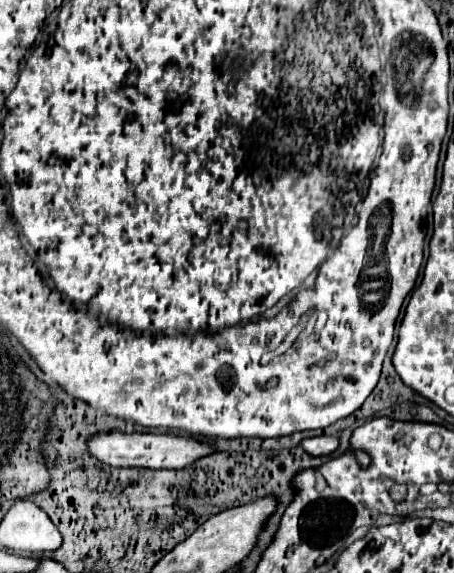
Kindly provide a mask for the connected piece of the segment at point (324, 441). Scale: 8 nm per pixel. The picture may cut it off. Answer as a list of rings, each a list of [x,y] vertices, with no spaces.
[[[315,436],[315,438],[305,438],[301,442],[301,448],[313,456],[325,456],[331,454],[335,448],[339,446],[339,438],[337,436]]]

